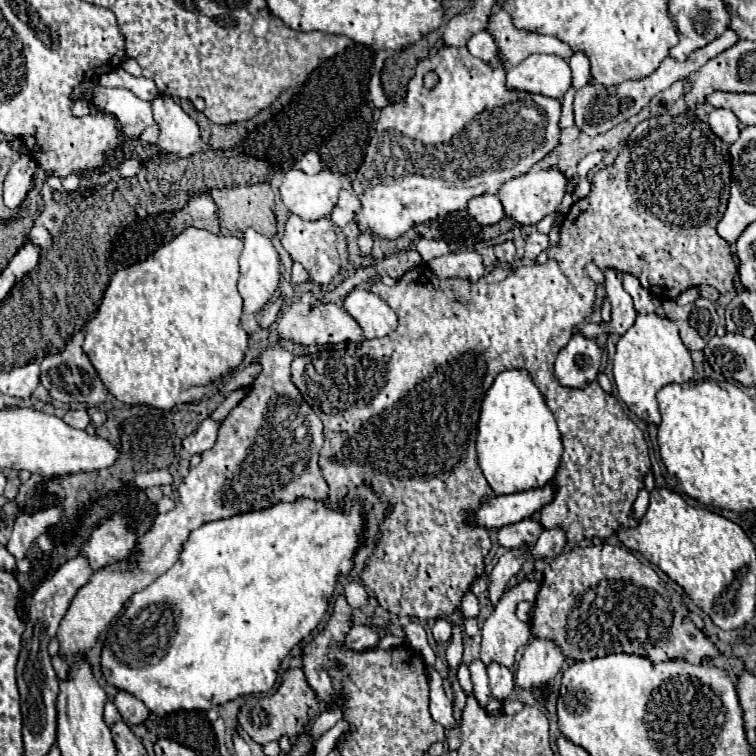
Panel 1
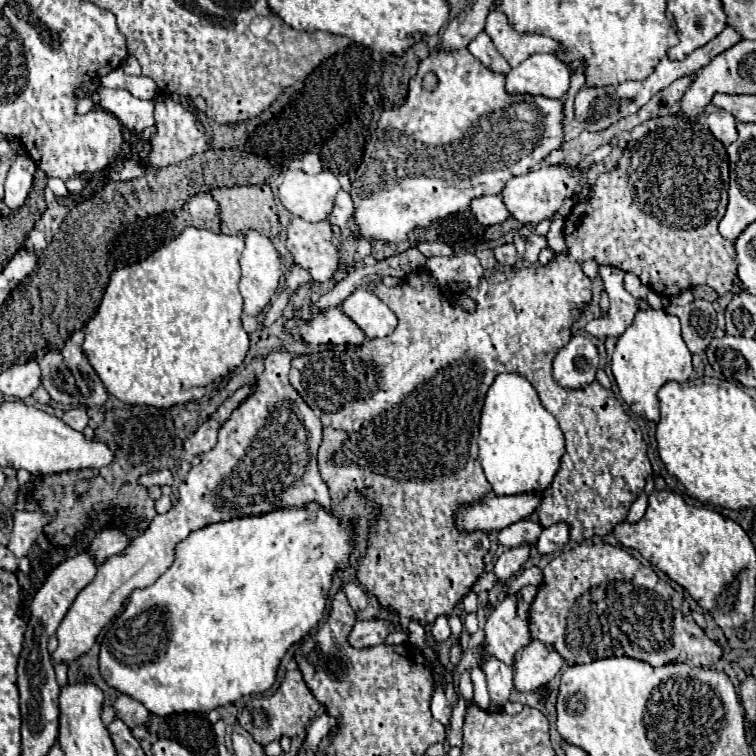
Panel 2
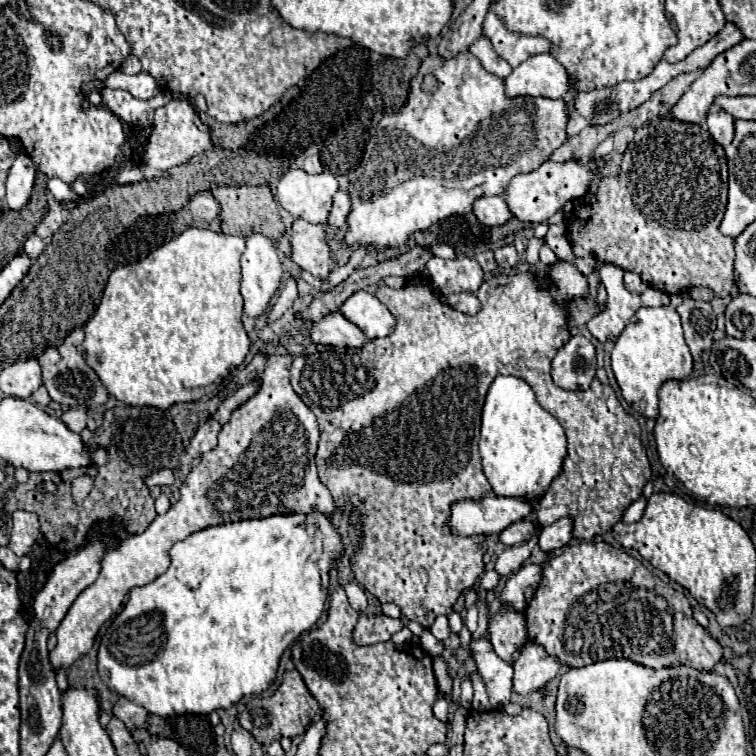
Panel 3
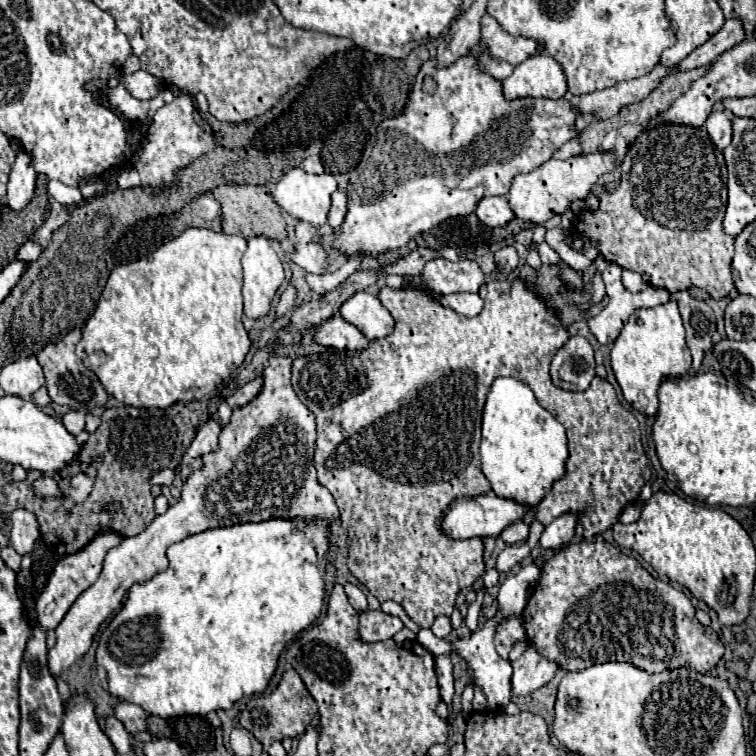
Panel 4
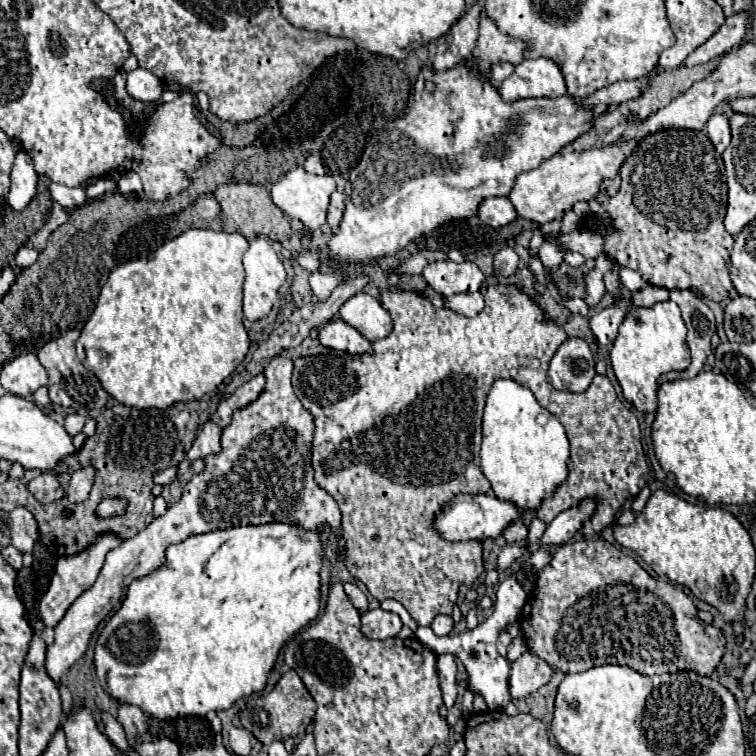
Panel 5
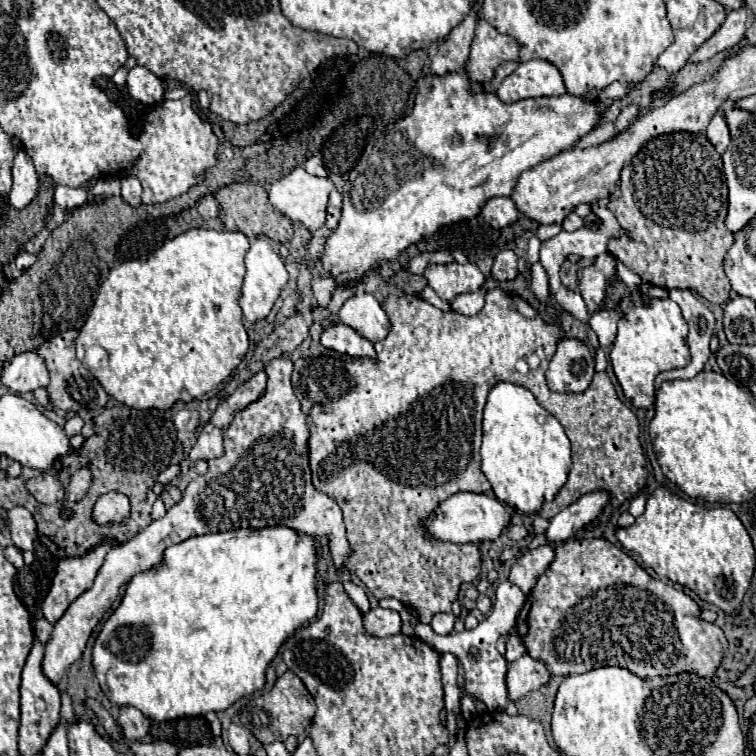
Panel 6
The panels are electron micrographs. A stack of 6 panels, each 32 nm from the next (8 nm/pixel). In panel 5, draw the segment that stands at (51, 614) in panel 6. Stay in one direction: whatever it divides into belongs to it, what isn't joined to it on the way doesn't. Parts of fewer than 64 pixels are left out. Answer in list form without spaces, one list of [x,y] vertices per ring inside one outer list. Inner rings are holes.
[[[104,534],[98,538],[96,544],[92,544],[90,548],[86,548],[84,552],[76,554],[76,556],[64,556],[58,560],[56,564],[56,570],[54,570],[54,576],[52,576],[52,582],[46,590],[46,594],[42,596],[40,600],[40,616],[42,620],[48,624],[48,626],[56,626],[62,616],[66,614],[66,610],[70,608],[70,604],[84,592],[88,590],[94,582],[96,582],[96,576],[104,564],[104,556],[108,554],[108,550],[120,546],[120,540],[114,536],[114,534]]]

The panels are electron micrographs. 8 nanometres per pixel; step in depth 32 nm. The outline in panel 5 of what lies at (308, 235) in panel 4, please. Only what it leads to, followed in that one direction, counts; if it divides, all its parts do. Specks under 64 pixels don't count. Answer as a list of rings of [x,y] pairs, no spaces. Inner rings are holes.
[[[304,250],[304,252],[300,254],[300,258],[298,258],[298,264],[304,266],[306,270],[310,270],[310,272],[318,272],[318,266],[320,266],[320,254],[318,254],[316,250],[314,250],[314,252]]]

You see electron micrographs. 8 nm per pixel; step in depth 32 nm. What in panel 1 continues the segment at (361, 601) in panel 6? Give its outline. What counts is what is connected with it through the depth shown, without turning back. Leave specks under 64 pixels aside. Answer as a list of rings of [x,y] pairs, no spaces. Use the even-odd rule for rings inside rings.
[[[350,582],[350,584],[346,584],[344,594],[346,594],[348,604],[350,604],[353,609],[362,609],[366,607],[366,602],[368,602],[369,597],[361,583]]]

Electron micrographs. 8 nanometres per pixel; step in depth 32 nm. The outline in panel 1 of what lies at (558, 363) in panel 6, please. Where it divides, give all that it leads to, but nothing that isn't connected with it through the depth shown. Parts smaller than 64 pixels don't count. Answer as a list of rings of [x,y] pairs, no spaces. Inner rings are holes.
[[[574,334],[554,362],[554,376],[566,388],[584,388],[596,380],[602,352],[592,338]]]

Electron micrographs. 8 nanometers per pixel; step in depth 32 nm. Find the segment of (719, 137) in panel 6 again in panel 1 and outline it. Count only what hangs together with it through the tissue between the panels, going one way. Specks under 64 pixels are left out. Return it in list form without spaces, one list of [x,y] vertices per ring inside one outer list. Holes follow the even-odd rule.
[[[716,108],[708,114],[708,126],[712,128],[712,132],[716,136],[720,136],[720,140],[724,140],[726,144],[732,144],[738,140],[740,134],[740,122],[734,116],[732,110],[724,110],[724,108]]]

